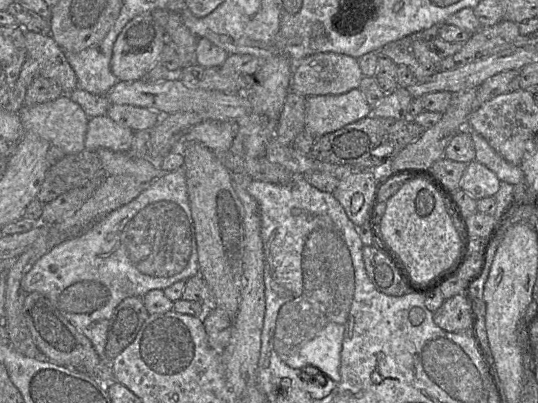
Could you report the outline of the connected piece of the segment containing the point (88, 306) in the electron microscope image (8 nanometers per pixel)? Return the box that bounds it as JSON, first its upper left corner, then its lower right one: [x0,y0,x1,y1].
[23,167,199,365]

